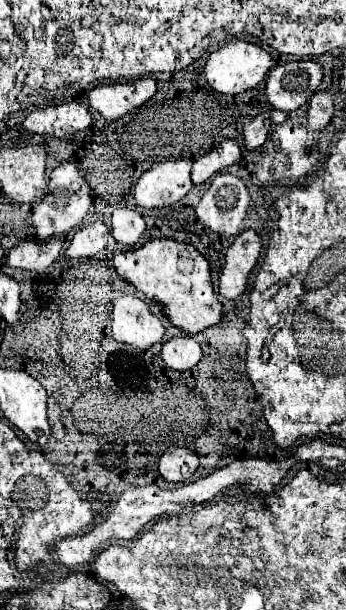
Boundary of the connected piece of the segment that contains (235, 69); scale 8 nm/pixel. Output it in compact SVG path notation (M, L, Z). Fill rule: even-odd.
M231 41L231 43L223 45L221 49L215 49L209 55L203 73L205 73L207 83L215 91L225 93L225 95L235 95L235 93L243 93L243 91L263 83L267 79L267 73L271 67L273 67L271 55L265 49L261 49L259 45L253 45L247 41Z

